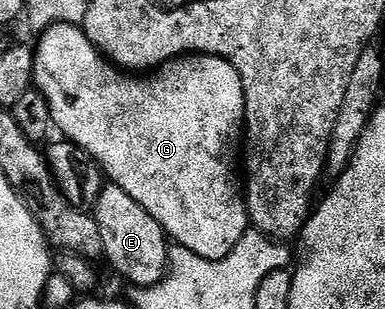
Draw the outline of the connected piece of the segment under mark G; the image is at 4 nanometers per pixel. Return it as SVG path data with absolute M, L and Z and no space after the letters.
M57 23L54 27L42 34L40 42L35 47L35 69L33 81L37 90L47 97L47 105L51 105L51 117L53 126L58 132L62 131L64 138L70 143L79 145L98 165L101 166L108 182L119 185L127 197L135 197L155 221L164 229L166 236L176 246L193 250L199 257L207 259L221 259L227 257L236 248L236 243L244 237L250 229L249 210L245 204L245 192L243 179L239 174L239 152L243 147L243 124L245 121L245 94L243 93L243 81L239 81L239 73L227 61L223 61L214 55L182 55L176 59L170 59L167 65L162 65L152 73L144 77L138 77L133 73L126 73L122 68L112 64L98 51L95 45L85 36L84 30L76 23Z

